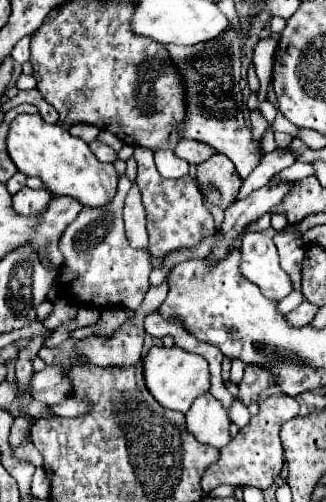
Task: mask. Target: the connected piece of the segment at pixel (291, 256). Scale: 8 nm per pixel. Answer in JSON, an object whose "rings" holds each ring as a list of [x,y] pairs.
{"rings":[[[278,232],[278,234],[274,236],[274,244],[276,244],[276,248],[278,248],[282,268],[288,272],[288,275],[292,278],[292,282],[294,282],[294,290],[301,292],[301,267],[306,248],[304,248],[300,236],[292,236],[292,232]]]}

